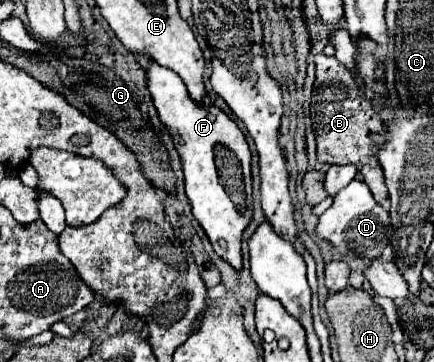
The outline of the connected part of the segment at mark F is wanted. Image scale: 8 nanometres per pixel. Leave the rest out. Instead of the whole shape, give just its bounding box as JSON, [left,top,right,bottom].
[148,62,252,270]

